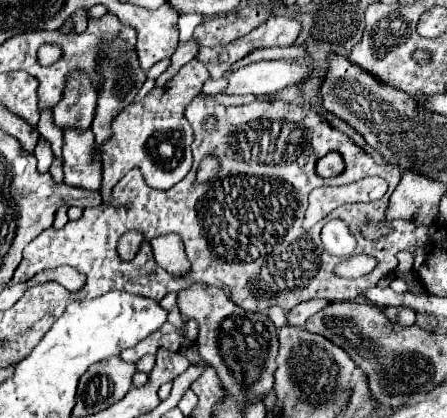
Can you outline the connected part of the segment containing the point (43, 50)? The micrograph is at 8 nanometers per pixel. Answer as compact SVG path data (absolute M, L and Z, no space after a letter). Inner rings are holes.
M43 43L37 51L37 59L41 65L53 65L57 63L57 59L61 59L63 49L57 43Z

